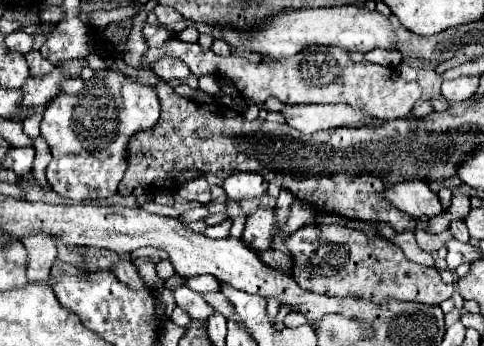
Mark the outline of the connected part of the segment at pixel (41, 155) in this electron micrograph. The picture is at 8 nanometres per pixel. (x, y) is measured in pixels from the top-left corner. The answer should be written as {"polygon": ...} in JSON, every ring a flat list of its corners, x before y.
{"polygon":[[38,137,36,141,34,141,34,149,36,149,36,159,34,159,34,177,36,177,36,181,38,181,38,185,44,189,44,191,48,191,50,187,48,187,48,183,46,183,46,167,48,167,48,163,50,163,50,151,48,151,48,145,46,145,46,141,42,139,42,137]]}

